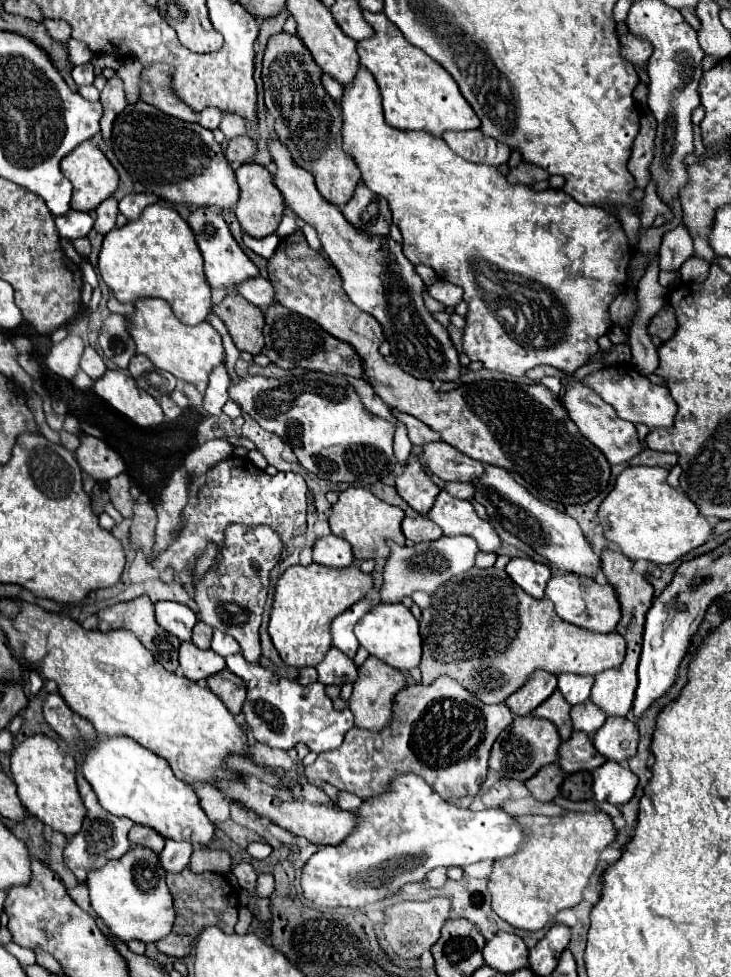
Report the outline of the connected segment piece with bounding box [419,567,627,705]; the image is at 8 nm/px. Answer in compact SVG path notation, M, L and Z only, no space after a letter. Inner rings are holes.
M473 567L471 571L467 571L467 575L459 575L451 579L451 583L445 583L445 587L439 587L439 591L431 597L431 607L423 611L419 625L423 637L423 659L419 665L423 683L429 685L439 675L449 675L487 705L503 703L509 695L521 689L537 669L553 675L575 673L595 677L601 671L619 667L627 651L627 641L619 633L595 635L571 623L563 623L555 615L553 603L549 599L541 601L527 597L527 593L519 589L505 571L499 571L495 567Z

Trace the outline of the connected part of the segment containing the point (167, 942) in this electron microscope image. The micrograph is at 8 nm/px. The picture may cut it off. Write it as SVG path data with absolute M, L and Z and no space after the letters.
M185 867L181 873L167 873L167 885L169 885L169 891L171 891L173 901L175 901L177 919L175 919L171 933L155 943L161 953L177 957L177 959L185 957L189 953L191 943L197 937L199 921L201 921L201 929L207 925L217 925L227 933L235 933L239 897L223 875L217 875L217 873L195 875L189 867Z

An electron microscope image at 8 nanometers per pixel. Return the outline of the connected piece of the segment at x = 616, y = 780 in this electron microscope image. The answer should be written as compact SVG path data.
M603 763L593 771L593 799L625 805L637 787L637 775L617 763Z

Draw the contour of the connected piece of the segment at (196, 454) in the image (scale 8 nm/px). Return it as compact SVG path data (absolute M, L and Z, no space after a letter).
M213 439L197 445L189 455L185 457L185 469L193 475L201 475L209 471L215 463L227 459L233 455L233 445L229 445L223 439Z

